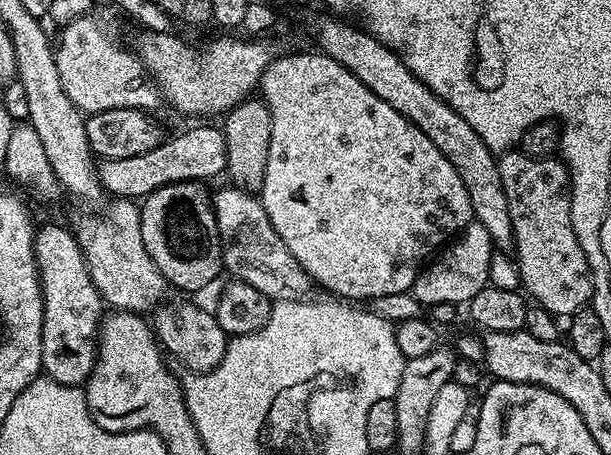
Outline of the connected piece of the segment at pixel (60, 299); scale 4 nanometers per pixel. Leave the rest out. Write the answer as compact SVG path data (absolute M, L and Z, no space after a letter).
M45 224L33 233L33 249L37 259L37 269L41 279L41 293L43 294L43 354L41 366L48 379L60 384L84 385L93 368L97 365L97 342L103 319L103 301L91 274L87 270L87 262L83 250L79 246L76 235L69 232L61 224Z

